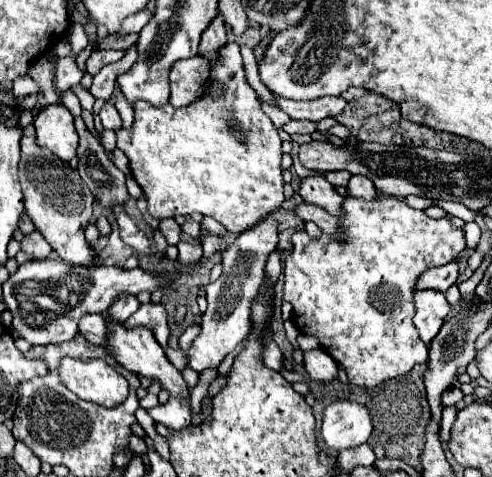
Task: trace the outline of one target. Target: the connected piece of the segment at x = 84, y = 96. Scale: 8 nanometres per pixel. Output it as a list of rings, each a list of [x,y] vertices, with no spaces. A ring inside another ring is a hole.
[[[75,85],[71,91],[73,91],[73,93],[79,97],[79,101],[81,101],[81,107],[83,107],[83,109],[87,109],[87,111],[93,111],[95,99],[91,99],[91,93],[89,93],[87,89],[83,89],[81,85]]]

